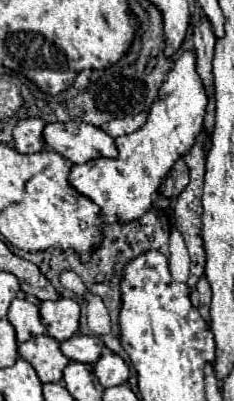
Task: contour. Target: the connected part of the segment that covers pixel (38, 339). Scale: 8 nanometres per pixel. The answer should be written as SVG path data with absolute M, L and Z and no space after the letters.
M36 335L34 339L20 343L18 353L28 361L42 383L62 381L62 371L68 365L68 357L60 351L60 343L48 335Z

